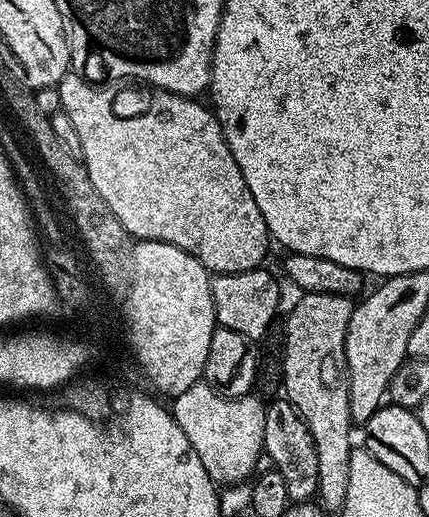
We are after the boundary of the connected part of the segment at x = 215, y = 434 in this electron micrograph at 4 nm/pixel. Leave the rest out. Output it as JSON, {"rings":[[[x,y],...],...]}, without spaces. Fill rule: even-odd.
{"rings":[[[200,380],[176,395],[172,402],[174,419],[196,449],[211,479],[218,485],[228,486],[244,483],[252,477],[251,472],[262,457],[264,442],[266,405],[258,395],[228,399]]]}

